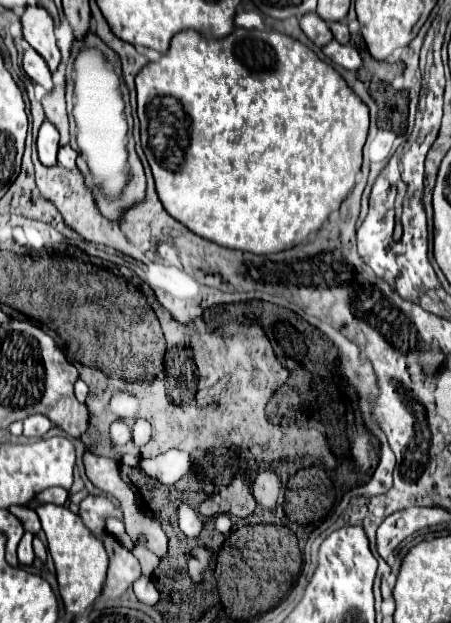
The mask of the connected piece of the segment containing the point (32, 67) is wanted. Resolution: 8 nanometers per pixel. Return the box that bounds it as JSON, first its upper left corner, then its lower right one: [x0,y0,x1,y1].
[22,47,54,91]

